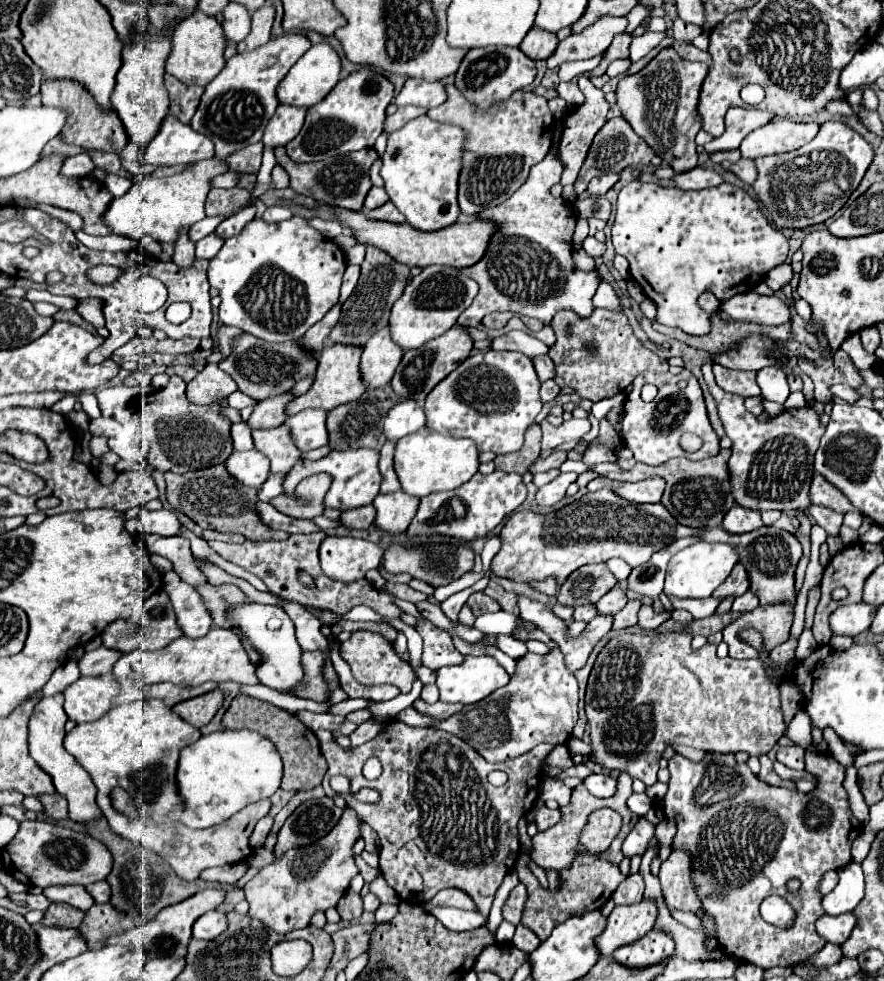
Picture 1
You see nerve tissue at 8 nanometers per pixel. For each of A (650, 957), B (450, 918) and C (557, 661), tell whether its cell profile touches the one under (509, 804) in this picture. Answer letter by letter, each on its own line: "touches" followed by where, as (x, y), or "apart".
A: apart
B: touches (481, 914)
C: touches (481, 754)

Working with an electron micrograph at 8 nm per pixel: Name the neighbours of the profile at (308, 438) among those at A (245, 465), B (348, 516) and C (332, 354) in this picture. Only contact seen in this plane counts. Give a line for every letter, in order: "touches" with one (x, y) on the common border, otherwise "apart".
A: apart
B: apart
C: touches (306, 409)

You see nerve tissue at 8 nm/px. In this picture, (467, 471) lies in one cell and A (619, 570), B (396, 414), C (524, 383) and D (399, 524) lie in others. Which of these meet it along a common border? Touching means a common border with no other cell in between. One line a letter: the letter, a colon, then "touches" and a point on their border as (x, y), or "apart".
A: apart
B: touches (407, 435)
C: touches (453, 437)
D: touches (408, 494)

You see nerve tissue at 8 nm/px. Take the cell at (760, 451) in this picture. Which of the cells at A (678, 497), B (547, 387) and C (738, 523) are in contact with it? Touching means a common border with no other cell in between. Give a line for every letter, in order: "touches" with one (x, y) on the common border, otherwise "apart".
A: touches (728, 477)
B: apart
C: touches (747, 508)

